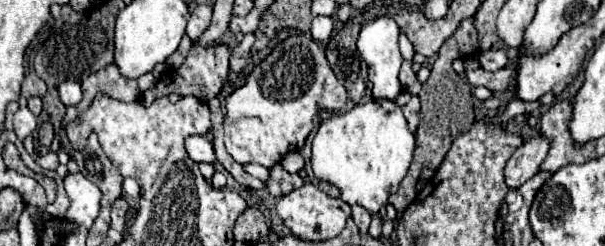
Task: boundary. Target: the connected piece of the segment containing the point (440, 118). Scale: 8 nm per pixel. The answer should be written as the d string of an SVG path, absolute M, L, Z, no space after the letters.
M474 17L462 19L460 25L458 25L458 29L456 29L456 33L450 39L446 39L446 43L438 51L438 59L432 65L432 71L430 71L428 81L422 85L422 91L418 93L420 103L422 103L422 109L420 109L420 125L418 125L418 133L416 133L414 161L410 165L410 171L408 171L406 179L400 183L400 189L394 193L394 207L396 207L398 213L402 213L416 199L414 187L416 187L416 181L420 177L420 171L424 167L436 169L442 163L442 159L444 159L446 151L450 149L452 141L458 135L470 131L470 127L474 123L474 95L470 91L472 87L470 87L470 83L464 77L460 77L452 69L452 61L456 57L466 56L467 54L465 53L469 52L469 47L469 55L472 54L472 47L473 55L479 52L478 33L476 33L476 27L472 23L474 23Z

